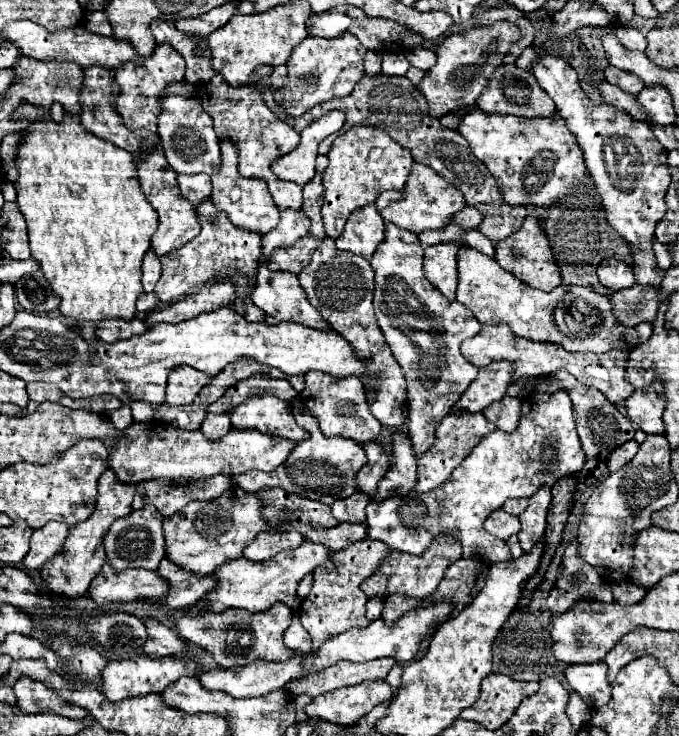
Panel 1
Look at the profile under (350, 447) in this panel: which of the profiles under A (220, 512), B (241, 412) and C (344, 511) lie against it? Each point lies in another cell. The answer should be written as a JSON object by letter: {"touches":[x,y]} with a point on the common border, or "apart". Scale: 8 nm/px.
{"A":{"touches":[244,489]},"B":{"touches":[299,425]},"C":{"touches":[343,497]}}

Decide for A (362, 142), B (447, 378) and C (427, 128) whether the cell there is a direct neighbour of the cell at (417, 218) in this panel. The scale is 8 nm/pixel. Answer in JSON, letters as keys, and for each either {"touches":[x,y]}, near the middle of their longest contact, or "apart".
{"A":{"touches":[408,176]},"B":{"touches":[400,226]},"C":{"touches":[444,179]}}

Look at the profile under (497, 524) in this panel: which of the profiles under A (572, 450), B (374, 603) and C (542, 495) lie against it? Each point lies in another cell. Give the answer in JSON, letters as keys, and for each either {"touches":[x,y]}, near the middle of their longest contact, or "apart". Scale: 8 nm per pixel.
{"A":{"touches":[488,531]},"B":"apart","C":{"touches":[520,525]}}

